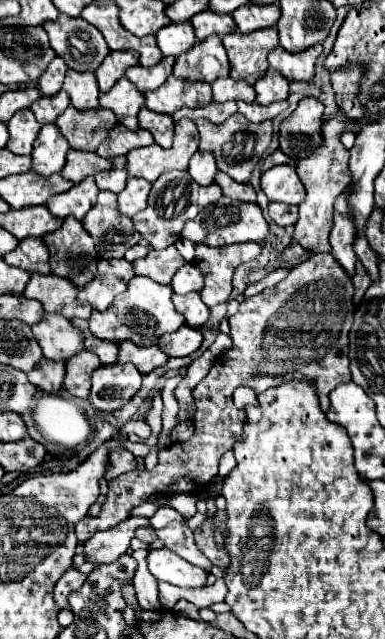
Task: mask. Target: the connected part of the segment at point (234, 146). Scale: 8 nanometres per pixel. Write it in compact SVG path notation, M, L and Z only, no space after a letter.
M235 112L231 118L227 118L227 122L221 124L213 124L207 118L199 118L195 120L197 124L197 132L201 138L199 150L207 150L213 152L217 158L217 168L225 174L229 174L233 180L237 182L249 182L249 176L253 172L253 168L259 164L263 152L267 150L271 136L273 136L273 126L271 122L261 122L261 124L251 124L247 122L247 118L243 118L243 114Z

